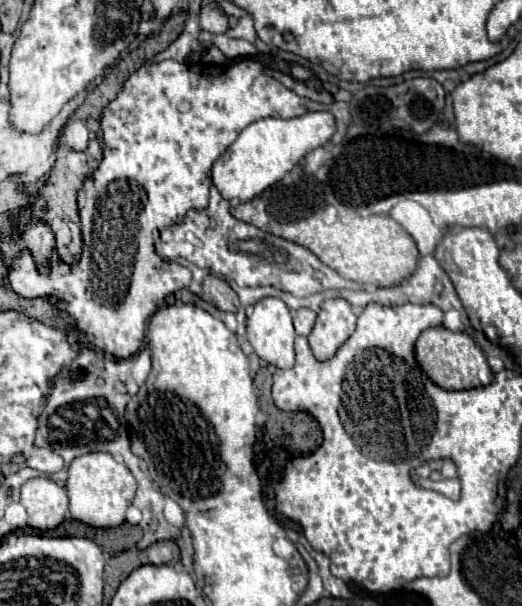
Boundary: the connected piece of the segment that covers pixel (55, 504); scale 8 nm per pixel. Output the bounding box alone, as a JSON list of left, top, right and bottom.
[21,478,67,530]

